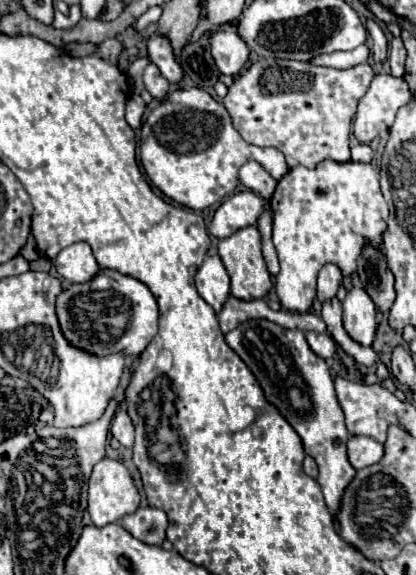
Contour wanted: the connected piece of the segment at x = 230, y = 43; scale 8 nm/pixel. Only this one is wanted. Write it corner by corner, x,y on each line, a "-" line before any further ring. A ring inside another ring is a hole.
217,30
211,36
211,52
221,70
221,74
237,76
247,60
249,60
249,46
237,34
237,30

